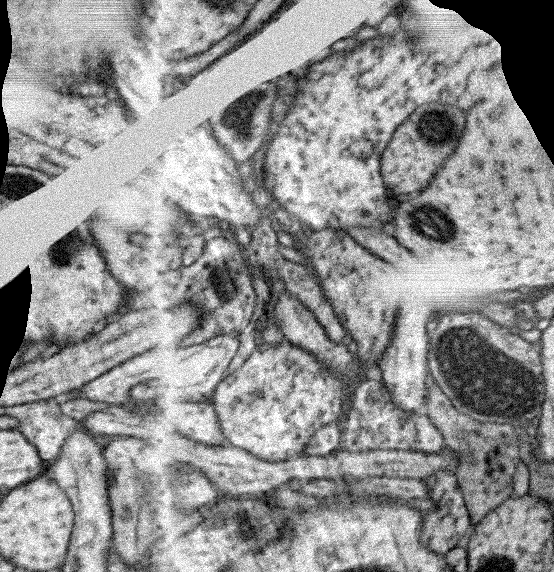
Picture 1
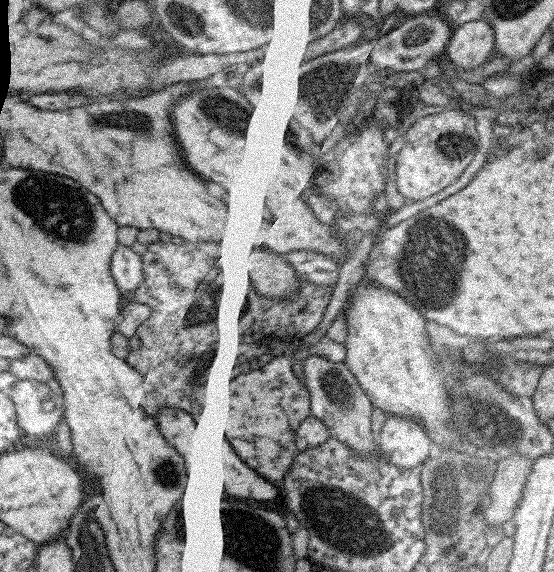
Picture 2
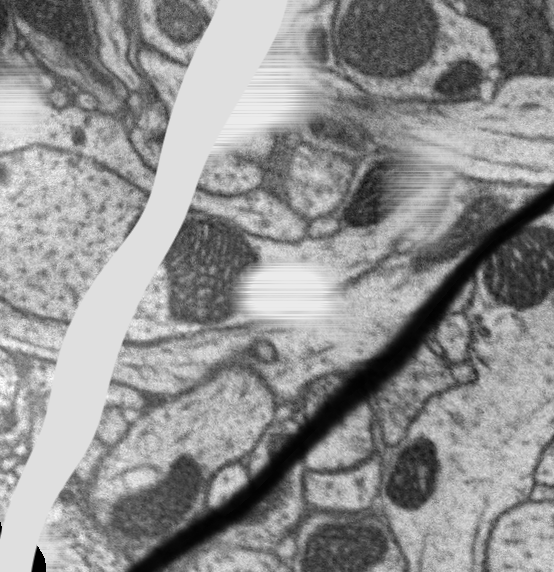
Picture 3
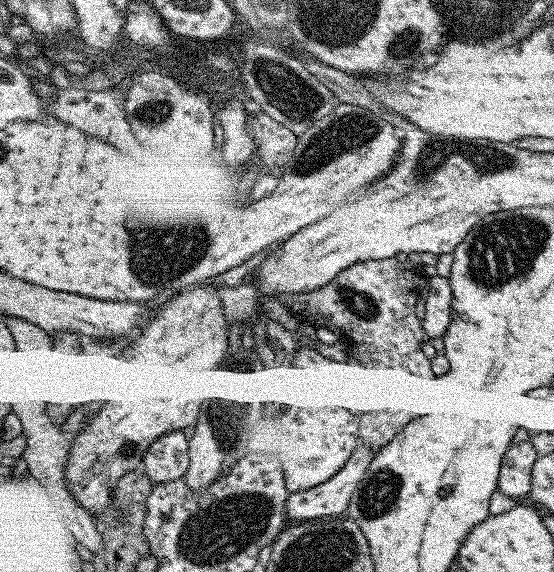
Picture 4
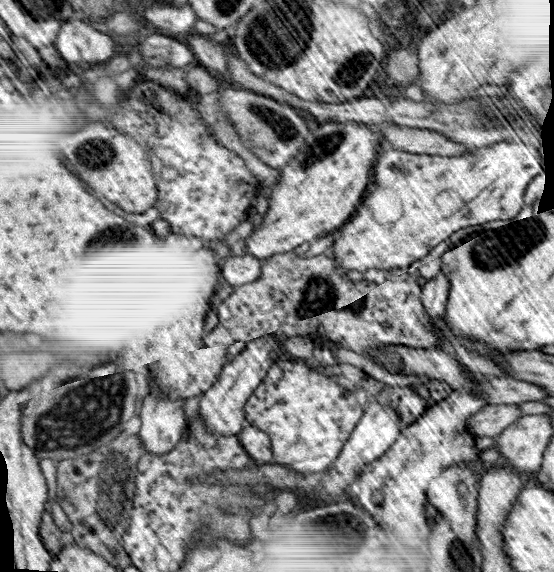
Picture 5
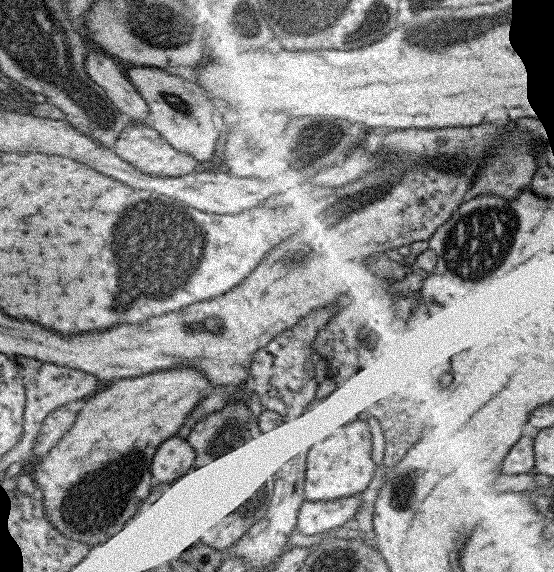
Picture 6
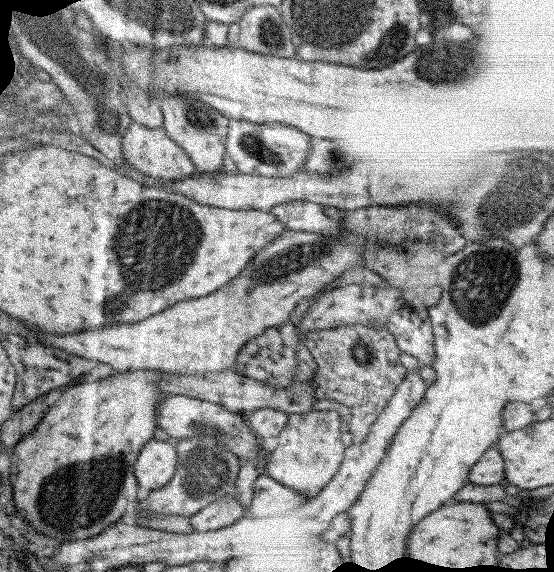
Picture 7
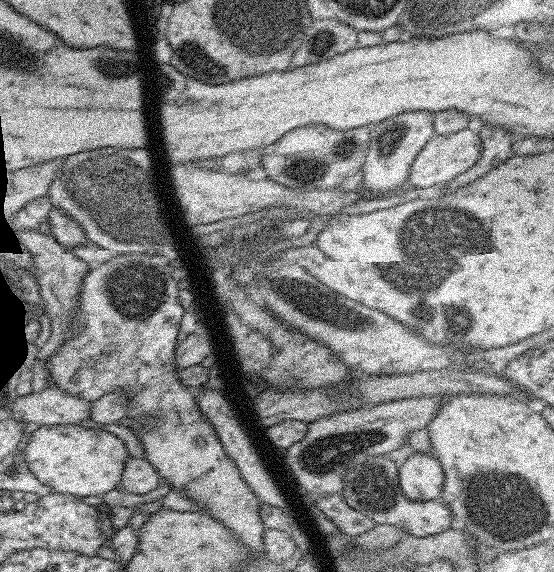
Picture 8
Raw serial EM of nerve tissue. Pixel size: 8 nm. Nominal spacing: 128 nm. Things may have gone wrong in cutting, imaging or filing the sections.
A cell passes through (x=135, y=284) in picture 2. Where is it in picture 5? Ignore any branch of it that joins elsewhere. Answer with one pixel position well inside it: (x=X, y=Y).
(x=433, y=293)

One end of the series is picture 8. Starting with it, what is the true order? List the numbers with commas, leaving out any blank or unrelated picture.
8, 7, 6, 3, 4, 2, 5, 1

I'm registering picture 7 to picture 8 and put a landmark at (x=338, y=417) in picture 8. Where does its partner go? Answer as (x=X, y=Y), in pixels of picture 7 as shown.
(x=228, y=408)

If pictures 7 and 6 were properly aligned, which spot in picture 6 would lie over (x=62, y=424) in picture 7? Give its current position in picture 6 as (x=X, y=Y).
(x=75, y=438)

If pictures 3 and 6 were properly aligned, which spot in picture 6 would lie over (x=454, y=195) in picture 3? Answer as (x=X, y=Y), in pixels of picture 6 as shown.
(x=383, y=142)

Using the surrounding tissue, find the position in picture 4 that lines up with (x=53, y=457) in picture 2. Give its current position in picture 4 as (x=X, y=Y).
(x=509, y=517)

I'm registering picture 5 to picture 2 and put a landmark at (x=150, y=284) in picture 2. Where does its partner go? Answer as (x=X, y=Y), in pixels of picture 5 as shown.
(x=406, y=322)

